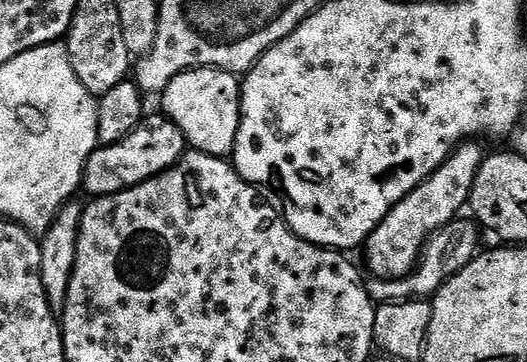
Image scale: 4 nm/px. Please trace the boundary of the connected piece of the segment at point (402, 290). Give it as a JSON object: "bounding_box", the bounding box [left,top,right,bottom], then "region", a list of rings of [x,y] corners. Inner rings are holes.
{"bounding_box":[367,222,482,305],"region":[[[460,222],[447,223],[441,231],[436,231],[431,235],[427,243],[424,244],[423,251],[420,252],[419,263],[407,275],[398,276],[394,279],[373,278],[372,283],[367,284],[368,296],[371,297],[372,302],[379,305],[381,303],[399,303],[405,299],[427,300],[436,294],[445,280],[464,268],[471,259],[475,259],[482,247],[480,244],[481,232],[475,222]]]}

